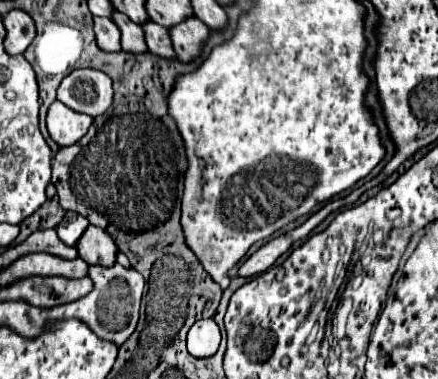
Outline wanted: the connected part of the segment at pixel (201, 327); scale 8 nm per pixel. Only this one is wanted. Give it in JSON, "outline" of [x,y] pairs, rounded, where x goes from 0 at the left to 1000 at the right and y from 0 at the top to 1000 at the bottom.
{"outline":[[[457,842],[429,873],[429,926],[443,942],[479,942],[498,926],[502,868],[489,842]]]}

